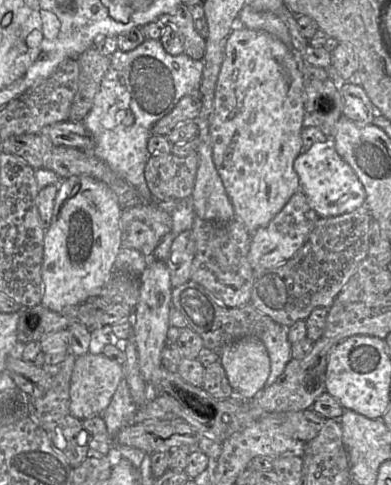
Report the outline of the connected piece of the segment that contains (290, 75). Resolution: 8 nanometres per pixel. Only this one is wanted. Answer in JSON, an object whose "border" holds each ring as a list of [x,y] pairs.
{"border":[[[242,26],[234,27],[227,39],[224,60],[218,74],[213,110],[209,121],[209,134],[211,138],[213,162],[232,203],[235,219],[240,220],[251,234],[258,228],[267,226],[274,216],[282,210],[291,196],[301,190],[300,180],[297,173],[294,171],[293,165],[295,159],[303,151],[301,132],[304,128],[304,81],[302,68],[300,68],[298,59],[280,39],[265,31],[252,30]]]}

